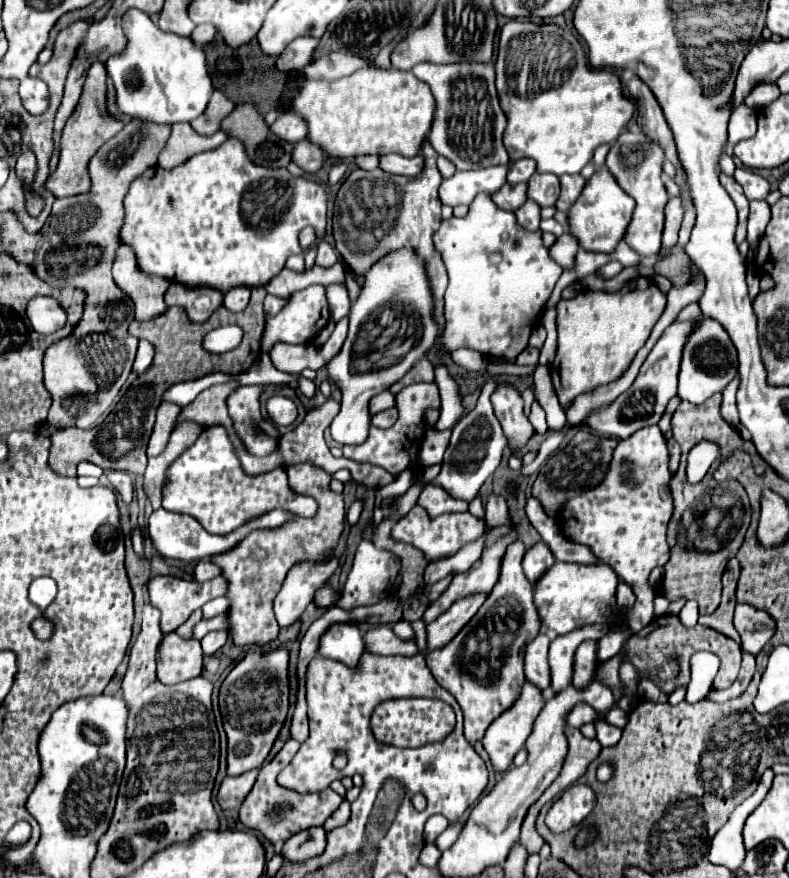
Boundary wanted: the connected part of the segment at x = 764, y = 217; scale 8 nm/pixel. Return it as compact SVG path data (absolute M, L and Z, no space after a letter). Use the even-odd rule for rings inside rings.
M752 201L750 203L750 217L748 217L748 241L758 243L764 235L764 229L770 221L770 205L766 201Z

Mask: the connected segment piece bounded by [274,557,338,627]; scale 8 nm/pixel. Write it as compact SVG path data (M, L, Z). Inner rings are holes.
M330 559L330 563L302 563L292 567L288 573L282 591L274 601L274 613L280 627L290 627L300 619L304 609L312 603L314 591L320 583L330 579L338 569L338 559Z

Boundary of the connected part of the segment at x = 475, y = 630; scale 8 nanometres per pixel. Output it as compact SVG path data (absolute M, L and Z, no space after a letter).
M514 541L504 555L502 571L496 587L490 591L482 609L464 625L460 641L448 643L440 649L434 649L426 655L426 663L440 681L440 685L454 695L464 713L464 735L470 743L476 743L486 733L488 725L508 711L518 699L518 691L526 681L522 671L522 651L526 643L534 639L540 631L538 609L534 607L532 585L522 571L524 545Z

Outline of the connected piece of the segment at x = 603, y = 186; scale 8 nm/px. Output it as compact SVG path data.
M608 169L596 171L592 179L588 179L580 199L570 209L570 229L568 231L580 241L582 249L594 251L594 253L612 253L616 245L624 239L626 227L632 219L634 205L636 205L634 199L618 187L616 179L610 175Z

